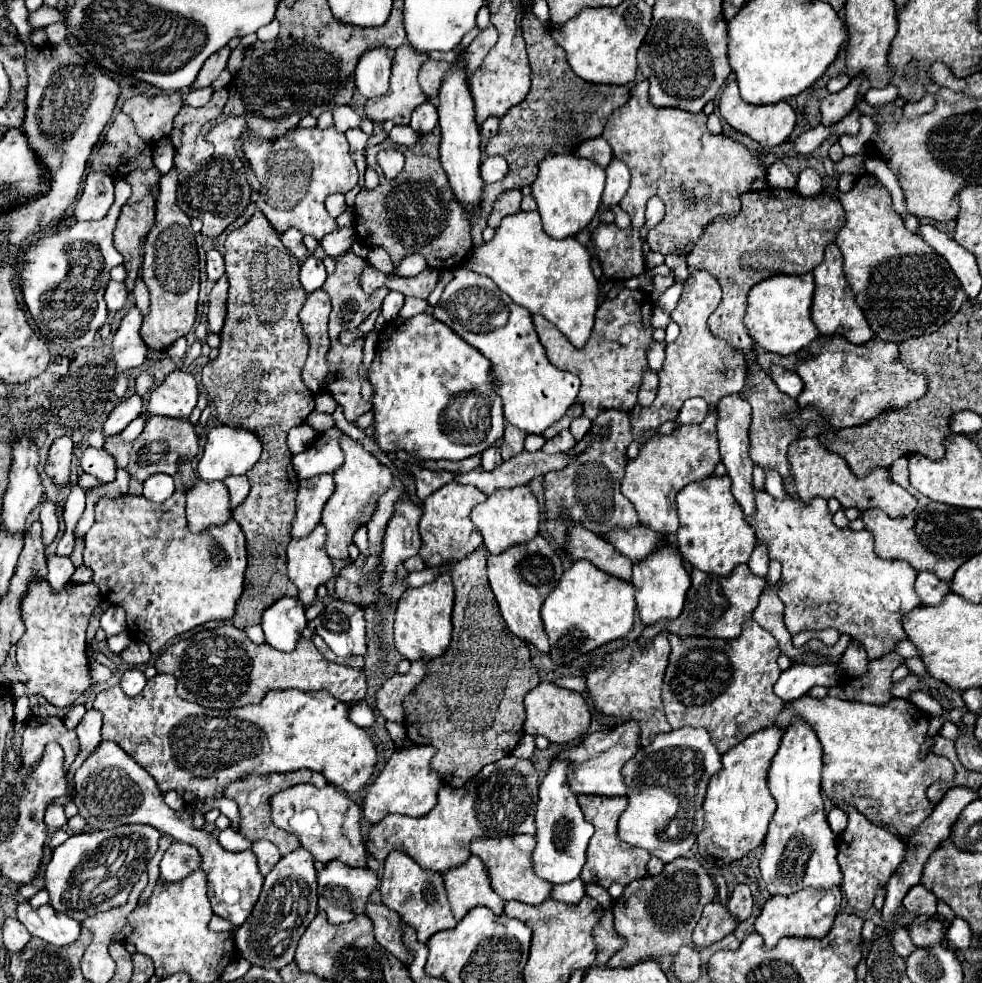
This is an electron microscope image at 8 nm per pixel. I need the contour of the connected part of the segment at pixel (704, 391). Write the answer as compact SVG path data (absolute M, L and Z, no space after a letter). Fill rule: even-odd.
M693 272L685 280L683 294L679 298L679 304L675 312L671 314L671 320L679 324L681 332L673 344L667 344L665 348L665 362L659 372L659 390L657 398L651 406L641 408L639 418L631 418L631 434L633 440L643 444L645 432L653 432L665 422L673 422L679 416L681 404L687 398L699 396L707 400L707 404L715 406L723 396L741 392L745 388L745 358L741 352L733 350L725 340L719 340L711 334L707 326L707 318L715 312L721 300L721 286L717 278L713 278L707 272Z

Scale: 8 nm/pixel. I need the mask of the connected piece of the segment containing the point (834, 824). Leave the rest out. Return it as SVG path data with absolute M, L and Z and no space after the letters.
M833 808L827 816L829 816L829 824L831 824L831 828L835 830L835 834L841 834L841 832L847 828L847 814L845 814L843 810Z

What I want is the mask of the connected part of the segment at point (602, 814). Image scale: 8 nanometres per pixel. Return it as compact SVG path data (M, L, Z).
M579 796L577 800L585 814L585 820L595 826L595 834L593 834L593 838L589 842L589 850L587 850L587 862L581 870L581 880L609 888L613 882L619 882L625 886L637 878L645 878L649 854L645 850L627 846L617 836L617 820L625 810L627 800L625 798L605 798L605 796Z

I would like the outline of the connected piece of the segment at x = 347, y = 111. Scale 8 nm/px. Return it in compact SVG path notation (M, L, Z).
M339 106L333 110L337 132L347 132L349 128L359 128L362 117L351 106Z

